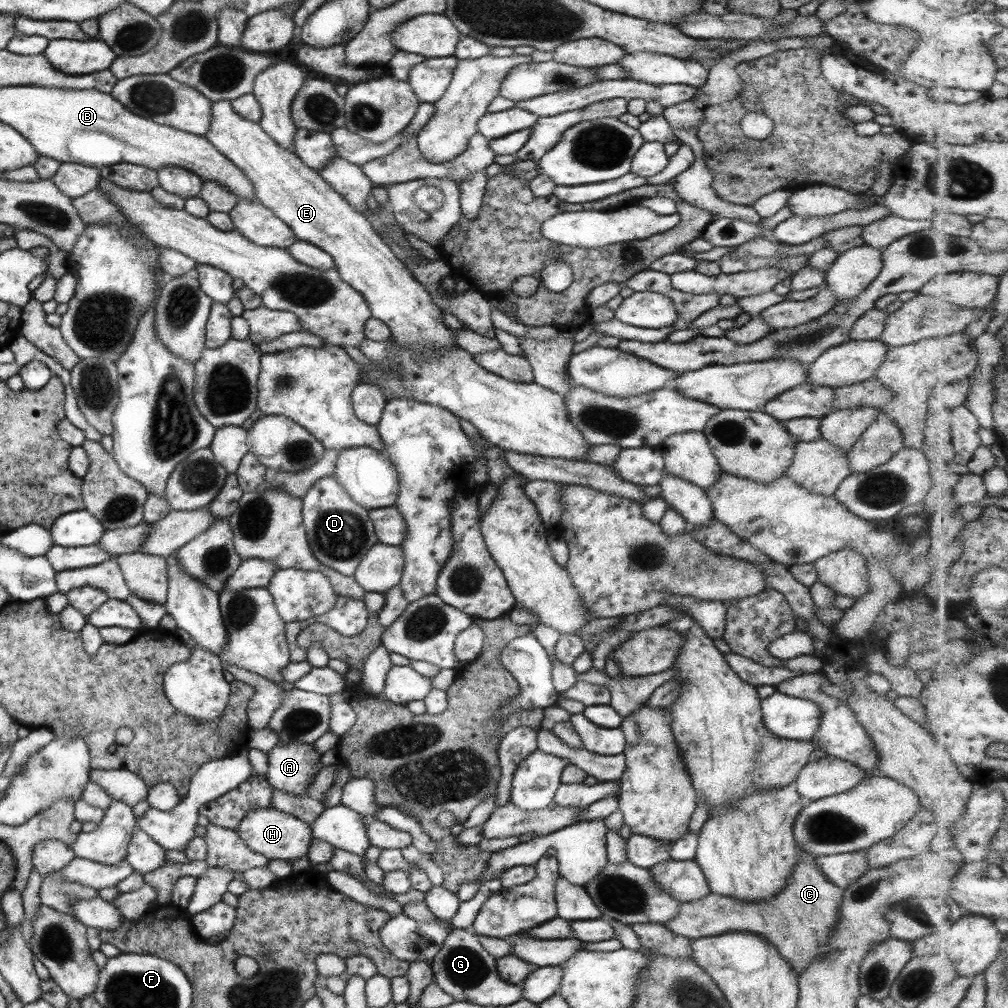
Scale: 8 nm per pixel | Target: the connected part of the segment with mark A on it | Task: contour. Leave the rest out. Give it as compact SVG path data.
M277 744L267 752L267 783L291 795L305 795L305 787L317 775L321 752L313 744Z

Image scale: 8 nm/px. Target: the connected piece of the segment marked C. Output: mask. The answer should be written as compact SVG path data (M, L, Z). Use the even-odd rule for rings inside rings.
M799 850L799 859L784 890L767 901L753 903L709 894L700 900L679 903L677 913L662 926L672 934L691 941L724 933L754 933L771 944L798 976L803 968L807 968L807 964L811 964L811 960L821 958L827 952L828 937L836 924L842 898L842 890L819 873L814 858L813 854Z

